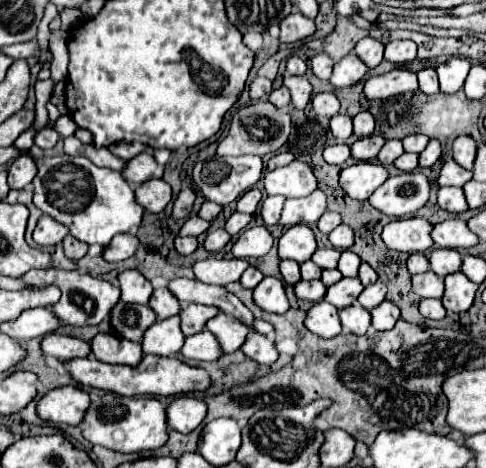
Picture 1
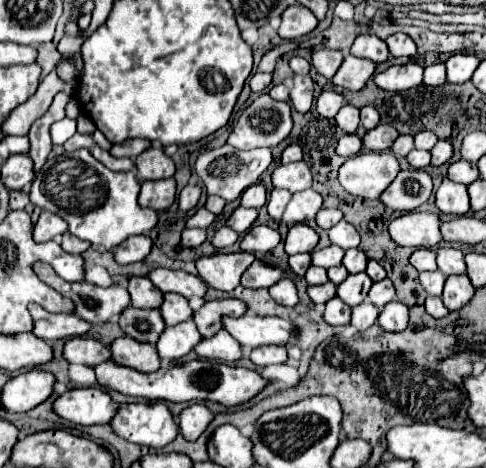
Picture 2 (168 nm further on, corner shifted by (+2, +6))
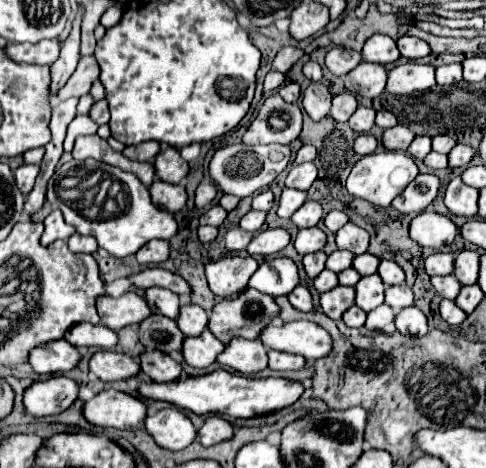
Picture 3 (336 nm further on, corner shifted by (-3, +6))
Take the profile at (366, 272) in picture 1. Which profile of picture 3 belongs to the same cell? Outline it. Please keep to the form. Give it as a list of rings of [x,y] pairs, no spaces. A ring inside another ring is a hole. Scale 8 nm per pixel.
[[[382,260],[380,268],[378,268],[378,274],[380,274],[380,278],[384,280],[386,286],[404,282],[404,270],[396,262],[392,262],[392,260]]]

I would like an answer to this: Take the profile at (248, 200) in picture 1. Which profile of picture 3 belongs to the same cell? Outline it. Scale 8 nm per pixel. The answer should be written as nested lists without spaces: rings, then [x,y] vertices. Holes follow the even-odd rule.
[[[264,190],[264,192],[260,192],[260,194],[254,198],[252,208],[254,208],[254,210],[268,212],[268,210],[272,208],[272,204],[274,204],[274,194],[272,194],[272,190]]]

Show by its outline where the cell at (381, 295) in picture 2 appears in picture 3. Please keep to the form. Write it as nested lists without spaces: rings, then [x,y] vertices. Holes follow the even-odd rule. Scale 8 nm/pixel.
[[[406,284],[400,286],[386,286],[386,304],[392,306],[394,312],[400,312],[414,304],[414,292]]]

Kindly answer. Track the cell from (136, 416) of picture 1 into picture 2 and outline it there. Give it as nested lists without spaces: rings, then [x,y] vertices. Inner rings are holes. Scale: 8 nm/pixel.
[[[163,402],[121,404],[109,422],[111,430],[127,442],[163,448],[175,440],[179,428]]]

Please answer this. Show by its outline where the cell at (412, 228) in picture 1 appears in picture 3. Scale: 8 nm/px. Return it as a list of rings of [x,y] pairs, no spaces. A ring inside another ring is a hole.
[[[432,210],[418,214],[410,222],[410,238],[426,248],[438,250],[446,244],[452,244],[456,234],[458,234],[456,224],[450,218]]]

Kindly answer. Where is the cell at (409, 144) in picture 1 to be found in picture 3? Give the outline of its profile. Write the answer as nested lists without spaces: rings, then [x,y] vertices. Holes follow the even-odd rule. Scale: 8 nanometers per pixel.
[[[434,136],[432,138],[432,148],[436,152],[442,152],[442,154],[448,154],[450,148],[456,146],[456,140],[452,140],[450,136]]]

